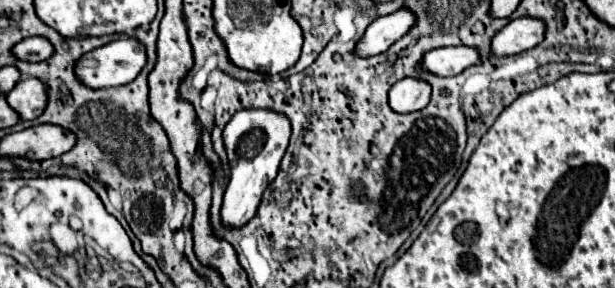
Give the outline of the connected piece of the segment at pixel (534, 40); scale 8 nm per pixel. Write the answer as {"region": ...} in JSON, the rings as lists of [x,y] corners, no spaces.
{"region":[[[534,17],[512,19],[492,37],[490,51],[494,57],[508,57],[528,51],[542,41],[542,33],[544,25],[542,21],[534,21]]]}

